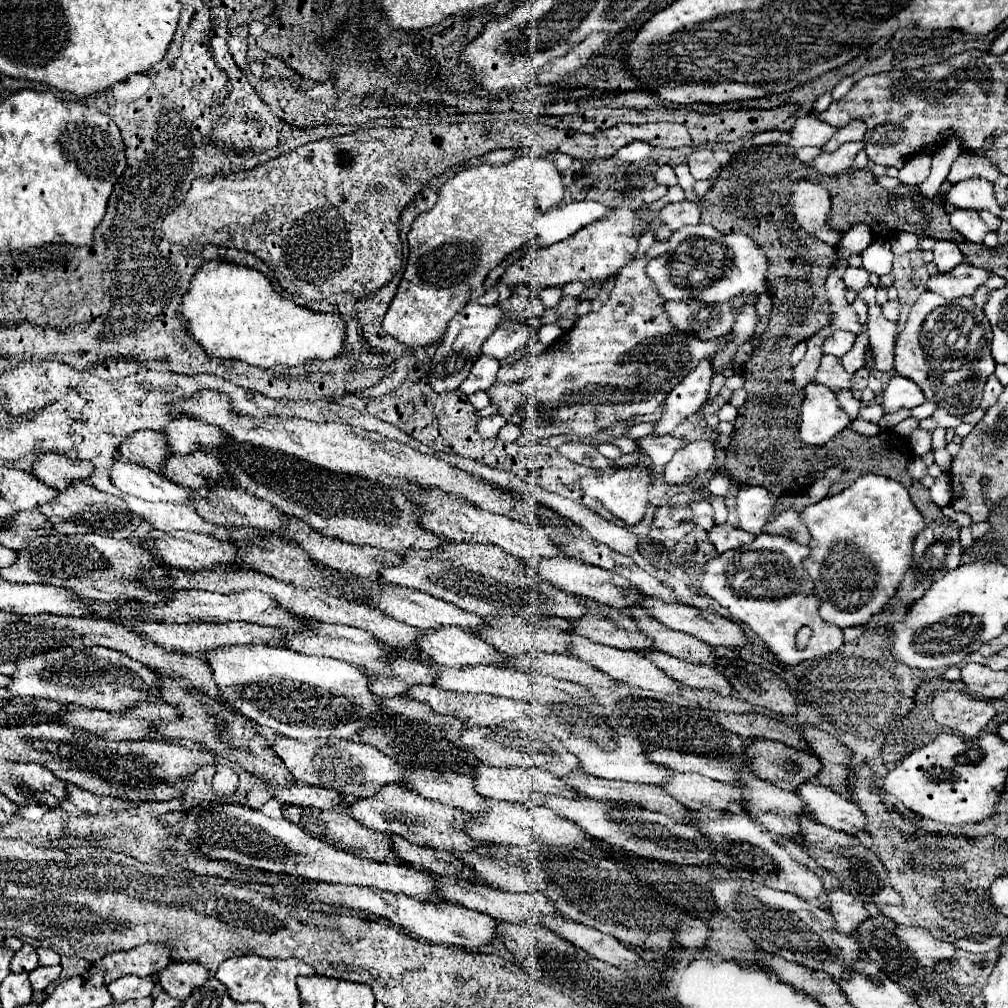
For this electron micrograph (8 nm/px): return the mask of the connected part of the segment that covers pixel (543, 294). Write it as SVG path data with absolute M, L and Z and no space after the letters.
M546 287L546 289L536 293L536 299L544 303L544 309L550 309L550 307L558 305L558 301L562 299L562 289L558 289L558 287Z

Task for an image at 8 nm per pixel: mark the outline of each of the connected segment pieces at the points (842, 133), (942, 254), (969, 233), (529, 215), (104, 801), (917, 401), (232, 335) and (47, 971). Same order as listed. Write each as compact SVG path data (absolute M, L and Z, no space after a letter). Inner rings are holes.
M852 119L848 121L844 127L840 127L836 131L836 135L830 139L830 143L824 147L824 151L832 151L836 149L840 143L846 143L846 141L862 141L864 139L864 133L866 133L866 125L864 121L858 121L858 119Z
M936 241L932 253L934 253L934 263L940 273L952 271L964 259L960 249L956 249L956 245L952 241Z
M956 209L956 211L952 211L950 213L950 223L958 233L962 233L972 243L982 243L986 233L992 231L978 217L978 211L972 211L972 209Z
M518 157L506 165L478 165L466 171L460 171L456 177L448 179L442 189L436 205L420 213L408 233L408 265L400 281L398 293L390 303L390 309L382 321L382 327L388 335L398 339L408 347L424 347L430 343L440 343L448 321L464 309L470 301L472 291L478 289L490 269L500 265L512 251L520 249L524 243L534 239L532 221L538 213L556 207L562 201L564 185L558 169L552 161L542 157Z
M68 785L68 801L74 803L78 809L82 809L84 813L90 815L98 815L98 813L112 813L112 811L128 811L132 807L136 807L136 803L132 801L122 801L122 799L108 799L108 797L100 797L88 791L80 791L76 785Z
M892 377L884 395L882 395L882 407L886 413L892 413L892 411L898 411L898 409L914 409L918 405L922 405L926 401L924 393L920 391L920 387L906 379L906 377Z
M224 261L204 263L204 267L200 267L192 277L190 291L182 301L182 317L186 321L188 333L206 349L206 353L210 353L210 357L240 359L256 367L298 365L306 359L334 359L342 351L346 331L344 321L338 315L314 313L306 307L300 307L280 297L260 271Z
M54 965L54 967L36 967L32 973L30 973L30 983L32 983L32 989L34 991L44 991L50 983L54 983L60 975L62 967L60 965Z

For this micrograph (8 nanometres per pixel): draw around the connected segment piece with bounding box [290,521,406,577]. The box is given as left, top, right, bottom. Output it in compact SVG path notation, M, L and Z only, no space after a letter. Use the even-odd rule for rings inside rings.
M304 521L300 523L300 529L296 529L296 537L290 537L290 541L296 541L300 547L304 547L304 551L312 553L312 557L316 557L316 561L320 561L322 565L332 567L332 569L340 569L342 573L350 573L354 577L380 575L382 567L402 565L404 563L404 555L406 555L406 551L398 553L398 551L388 551L388 549L376 549L376 547L346 545L344 541L336 541L332 537L324 537L324 535L316 533L314 529L310 529L310 525L304 525Z

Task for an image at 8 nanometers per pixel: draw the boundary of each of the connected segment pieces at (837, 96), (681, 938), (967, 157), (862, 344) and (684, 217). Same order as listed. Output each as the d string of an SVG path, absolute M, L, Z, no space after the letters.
M844 77L844 79L834 87L834 91L832 91L832 99L834 99L834 101L844 99L846 93L852 89L852 85L854 85L854 79L852 79L852 77Z
M692 917L680 919L680 931L676 935L678 945L686 949L704 949L708 939L710 939L710 929L704 921L692 919Z
M960 153L960 157L954 161L948 173L948 181L952 185L968 177L984 177L988 181L994 181L998 175L1000 173L996 165L992 165L992 161L988 161L986 157L972 157L970 153Z
M860 339L854 343L854 347L842 357L842 365L848 373L854 373L858 371L862 365L864 365L864 351L866 351L866 345L868 345L868 339Z
M680 201L680 203L668 203L660 209L660 221L668 223L670 229L682 229L686 225L698 225L700 223L700 205L696 201Z

